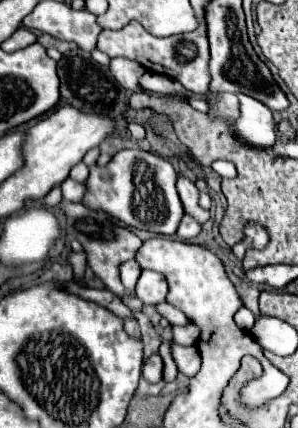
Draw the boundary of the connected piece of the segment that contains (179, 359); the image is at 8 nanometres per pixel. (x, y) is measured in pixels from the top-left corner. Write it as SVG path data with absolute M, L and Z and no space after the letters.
M170 342L170 350L172 350L174 362L182 374L194 376L200 370L200 354L198 354L196 346L180 346L176 342Z

